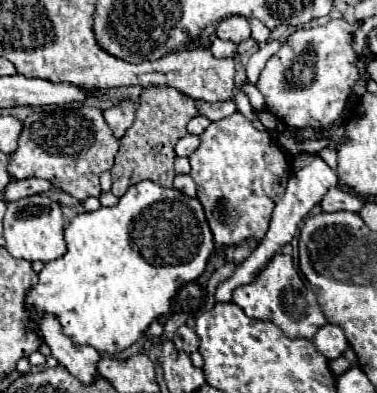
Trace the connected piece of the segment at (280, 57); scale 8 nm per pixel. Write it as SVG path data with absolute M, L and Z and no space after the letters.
M335 19L323 27L295 31L267 61L257 81L257 87L261 85L261 95L265 99L267 111L271 111L281 123L293 129L323 129L325 137L333 137L331 147L335 149L339 141L345 139L345 127L335 127L333 123L343 113L351 87L359 79L353 51L353 33L359 25L361 21L349 23L345 19Z

